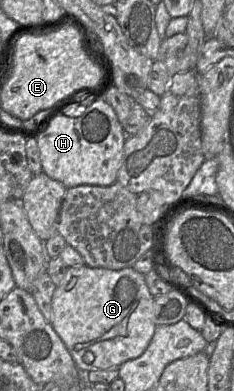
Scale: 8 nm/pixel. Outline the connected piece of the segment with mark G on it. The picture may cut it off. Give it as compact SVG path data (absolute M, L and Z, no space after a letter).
M87 265L68 267L52 296L51 325L83 374L98 369L119 368L124 362L141 356L154 335L157 326L154 296L147 287L144 274L133 267L119 270Z

